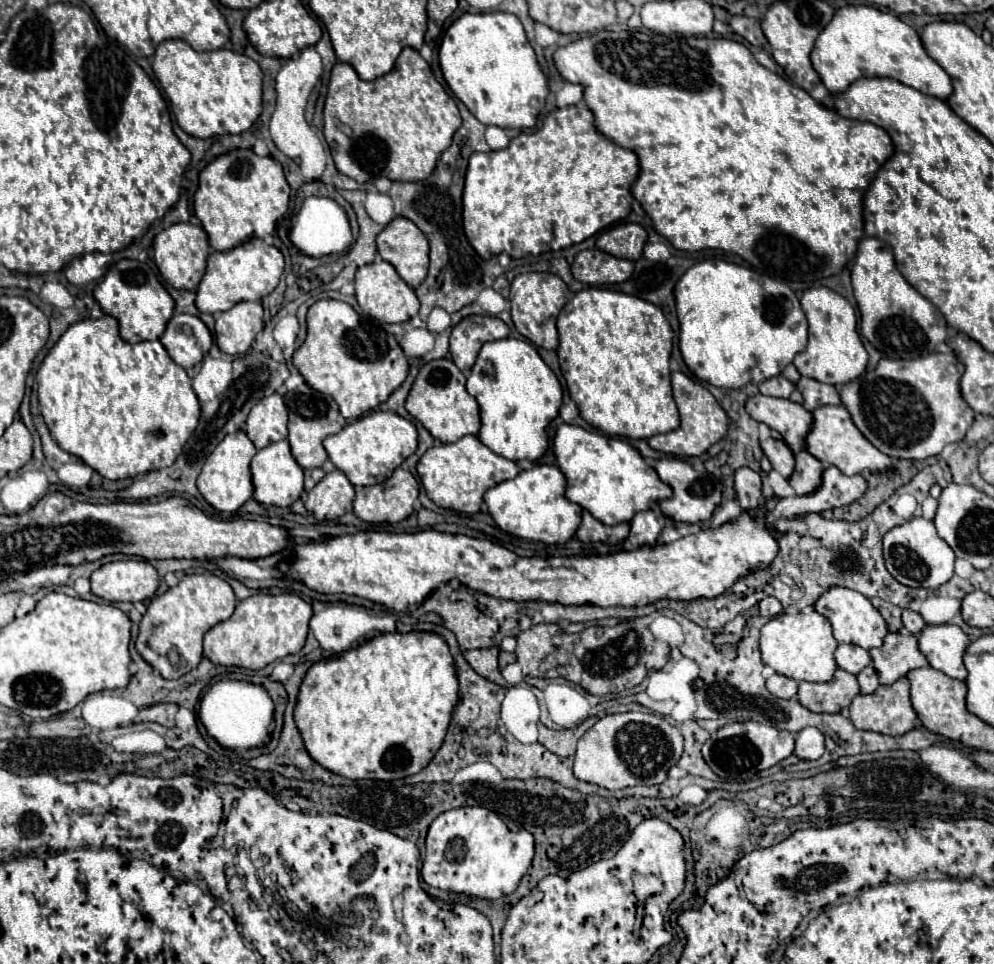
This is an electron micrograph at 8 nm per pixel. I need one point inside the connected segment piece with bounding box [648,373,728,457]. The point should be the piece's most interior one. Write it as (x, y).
(703, 422)

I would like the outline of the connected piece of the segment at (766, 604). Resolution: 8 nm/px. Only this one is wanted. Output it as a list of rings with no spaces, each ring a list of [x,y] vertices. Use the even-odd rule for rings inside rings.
[[[766,597],[766,599],[760,601],[758,609],[760,609],[760,615],[772,619],[772,617],[776,617],[776,615],[782,613],[782,603],[778,599],[774,599],[774,597]]]

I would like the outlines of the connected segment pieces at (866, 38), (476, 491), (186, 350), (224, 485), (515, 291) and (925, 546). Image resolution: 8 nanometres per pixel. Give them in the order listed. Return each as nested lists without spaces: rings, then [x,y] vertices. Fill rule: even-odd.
[[[844,5],[816,37],[810,53],[812,65],[830,93],[842,93],[860,77],[890,77],[926,95],[948,99],[952,83],[946,71],[922,47],[918,33],[896,15],[870,5]]]
[[[466,435],[454,443],[442,443],[430,447],[430,451],[426,451],[420,457],[416,471],[426,489],[426,495],[438,507],[460,511],[460,513],[478,513],[482,505],[482,495],[490,487],[506,479],[514,479],[520,473],[520,467],[514,461],[508,461],[492,453],[488,447],[484,447],[478,441],[476,435]]]
[[[174,313],[160,337],[174,363],[184,369],[192,369],[202,361],[212,345],[212,335],[208,327],[188,313]]]
[[[244,431],[226,435],[218,447],[208,455],[202,473],[198,475],[198,491],[202,493],[202,497],[218,511],[224,513],[234,513],[238,507],[242,507],[250,497],[252,497],[252,475],[250,475],[250,461],[256,453],[254,443],[246,437]]]
[[[524,273],[512,281],[509,300],[510,314],[516,329],[534,345],[556,349],[558,347],[556,317],[560,309],[566,305],[566,283],[552,273]]]
[[[912,517],[910,521],[892,527],[884,539],[884,561],[890,575],[908,587],[936,589],[954,575],[954,551],[938,537],[932,521],[924,517]]]

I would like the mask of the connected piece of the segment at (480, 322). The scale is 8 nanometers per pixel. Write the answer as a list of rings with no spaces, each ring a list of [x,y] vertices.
[[[470,315],[464,317],[450,335],[452,361],[462,373],[470,373],[478,351],[486,341],[496,341],[508,337],[508,327],[502,319],[490,315]]]

